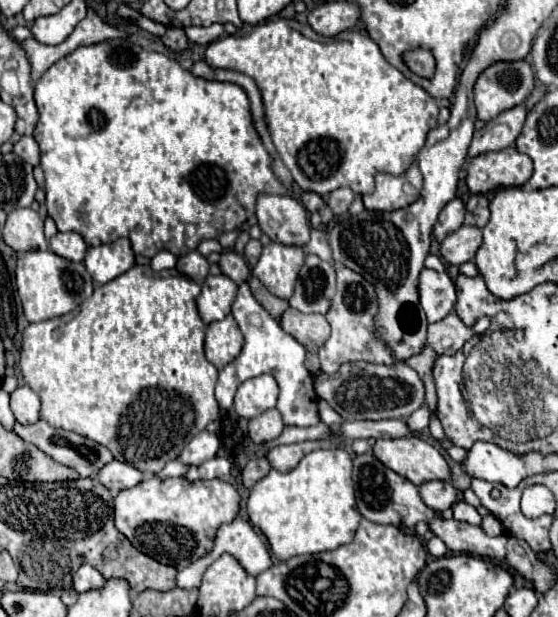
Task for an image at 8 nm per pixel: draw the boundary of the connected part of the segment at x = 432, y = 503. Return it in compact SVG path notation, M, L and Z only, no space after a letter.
M427 481L419 487L419 495L427 507L433 511L445 511L457 501L457 491L445 481Z

